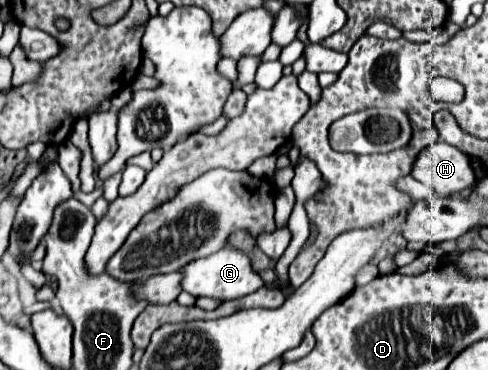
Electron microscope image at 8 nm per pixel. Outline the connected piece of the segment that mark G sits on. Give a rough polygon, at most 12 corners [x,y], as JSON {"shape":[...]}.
{"shape":[[225,247],[183,267],[193,297],[237,299],[265,283]]}

